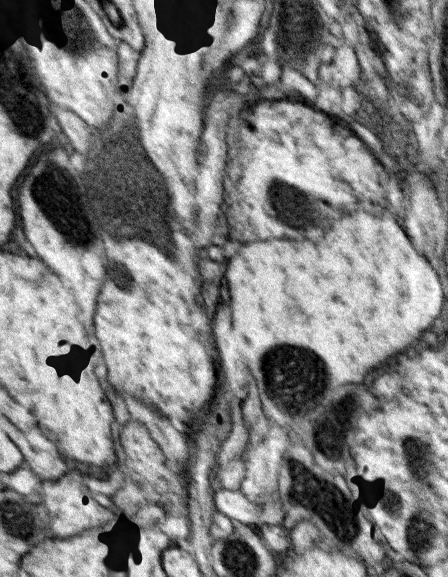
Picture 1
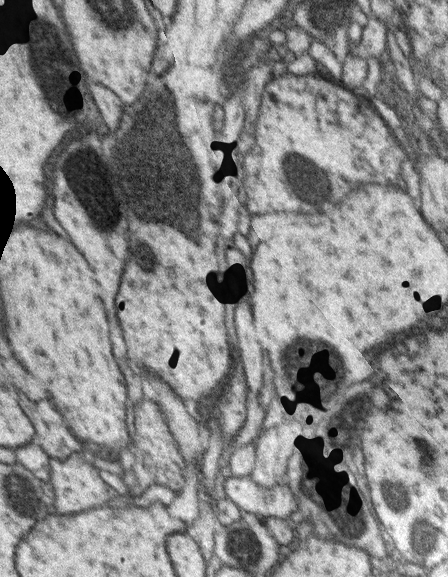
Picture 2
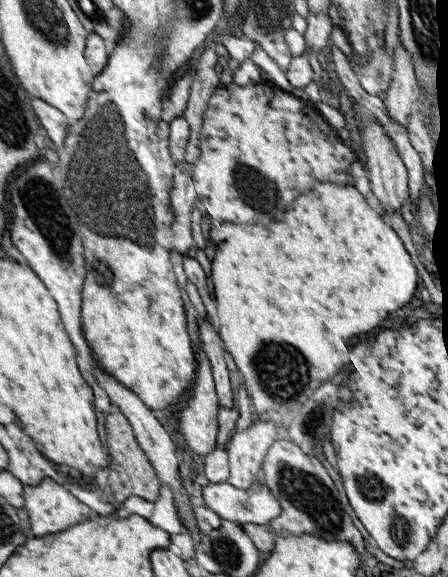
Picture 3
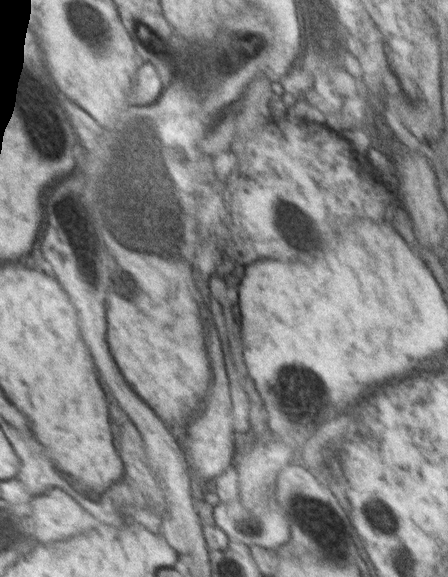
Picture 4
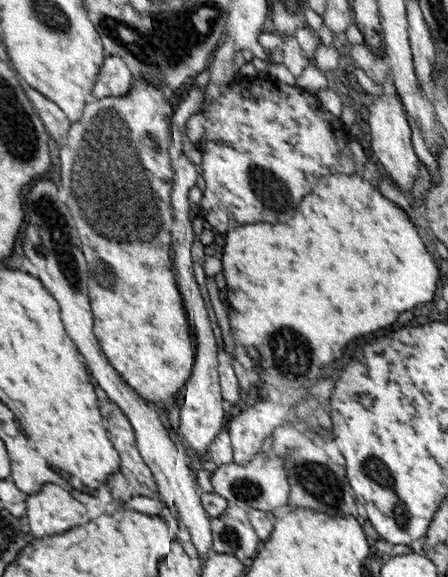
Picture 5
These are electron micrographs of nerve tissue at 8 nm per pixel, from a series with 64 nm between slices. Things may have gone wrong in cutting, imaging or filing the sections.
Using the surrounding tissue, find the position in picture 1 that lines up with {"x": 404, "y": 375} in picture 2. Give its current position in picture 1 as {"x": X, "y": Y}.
{"x": 398, "y": 392}

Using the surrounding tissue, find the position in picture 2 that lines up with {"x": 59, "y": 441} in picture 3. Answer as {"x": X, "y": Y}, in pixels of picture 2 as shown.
{"x": 85, "y": 418}

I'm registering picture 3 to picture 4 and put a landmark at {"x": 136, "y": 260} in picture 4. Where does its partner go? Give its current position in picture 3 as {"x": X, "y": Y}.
{"x": 106, "y": 244}

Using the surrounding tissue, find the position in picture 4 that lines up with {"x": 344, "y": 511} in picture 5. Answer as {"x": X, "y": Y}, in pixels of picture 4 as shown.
{"x": 343, "y": 550}

